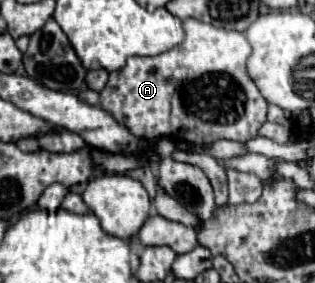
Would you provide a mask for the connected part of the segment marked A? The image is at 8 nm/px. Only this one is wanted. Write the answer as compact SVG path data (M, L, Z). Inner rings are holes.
M196 18L184 20L186 40L176 48L158 56L132 56L126 66L110 72L110 80L100 92L100 108L116 118L118 124L126 126L138 138L168 136L176 142L206 144L220 138L246 142L258 136L260 126L266 122L268 102L258 92L256 84L246 72L246 60L252 52L250 42L242 32L222 30Z

